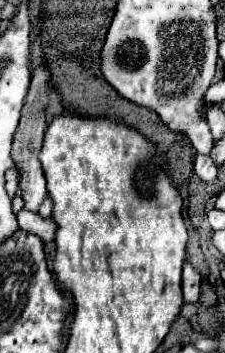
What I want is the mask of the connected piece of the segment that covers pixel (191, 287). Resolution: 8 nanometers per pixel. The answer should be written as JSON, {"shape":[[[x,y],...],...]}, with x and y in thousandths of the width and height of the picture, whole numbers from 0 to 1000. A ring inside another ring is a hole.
{"shape":[[[822,739],[809,765],[809,830],[818,858],[867,861],[889,841],[889,805],[898,805],[898,779]]]}

